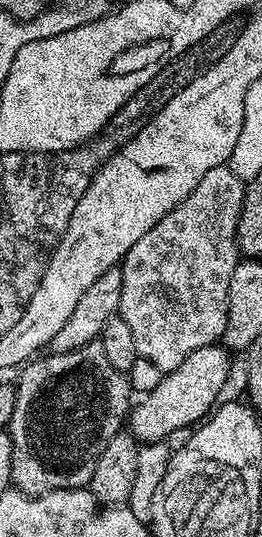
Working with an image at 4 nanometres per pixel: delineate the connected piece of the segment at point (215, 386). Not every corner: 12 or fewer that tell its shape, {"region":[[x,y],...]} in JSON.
{"region":[[194,350],[131,409],[132,435],[162,442],[217,407],[231,364]]}

